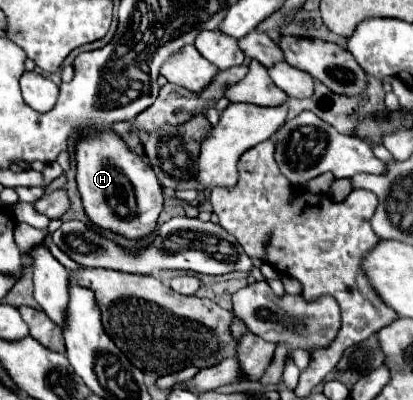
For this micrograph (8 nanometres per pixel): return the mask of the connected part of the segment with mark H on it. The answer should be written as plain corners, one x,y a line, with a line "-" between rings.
94,132
76,142
76,182
88,218
124,238
144,238
156,228
164,194
150,164
146,164
124,140
112,132

